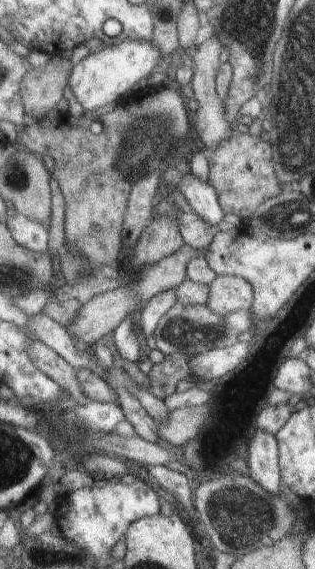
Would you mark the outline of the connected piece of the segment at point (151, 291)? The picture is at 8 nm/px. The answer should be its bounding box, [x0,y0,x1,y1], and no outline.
[67,244,206,348]

